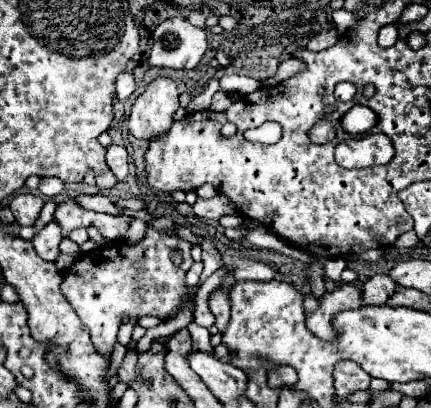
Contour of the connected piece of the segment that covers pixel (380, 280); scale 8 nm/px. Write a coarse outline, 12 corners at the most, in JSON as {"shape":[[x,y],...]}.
{"shape":[[376,274],[362,288],[364,304],[386,304],[398,284]]}

